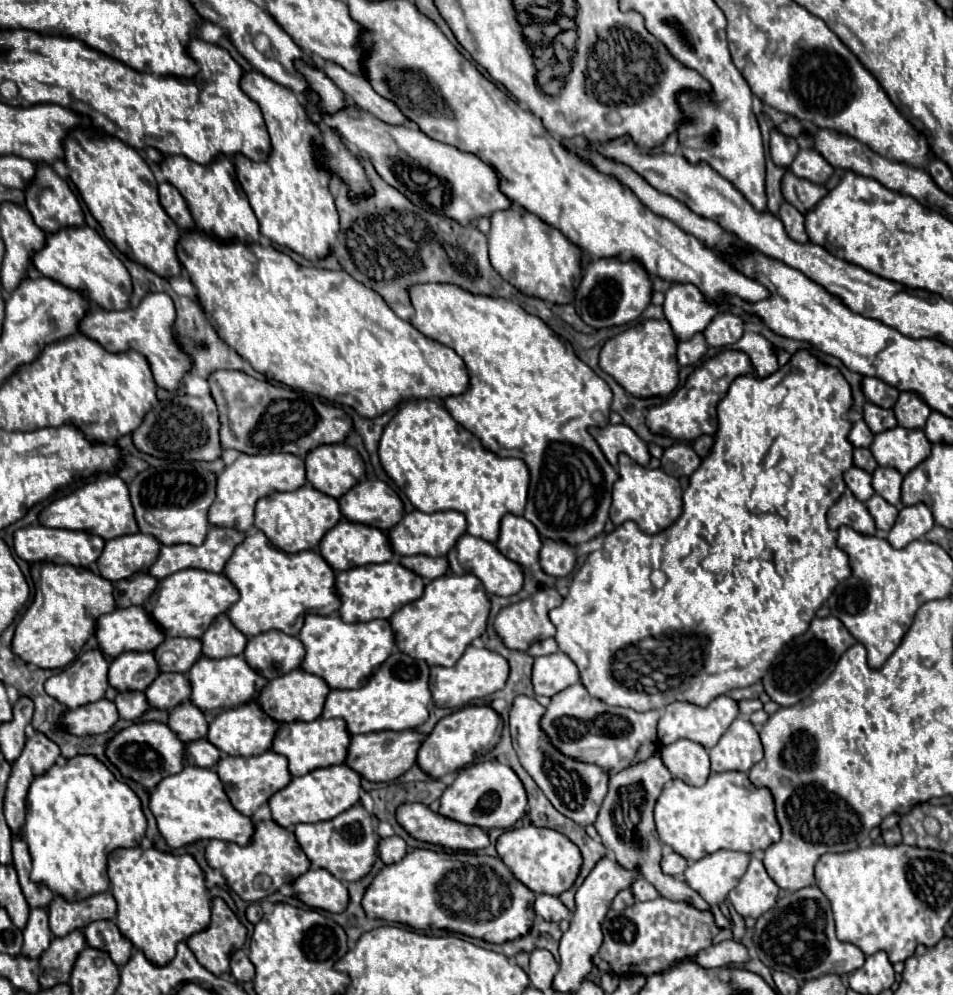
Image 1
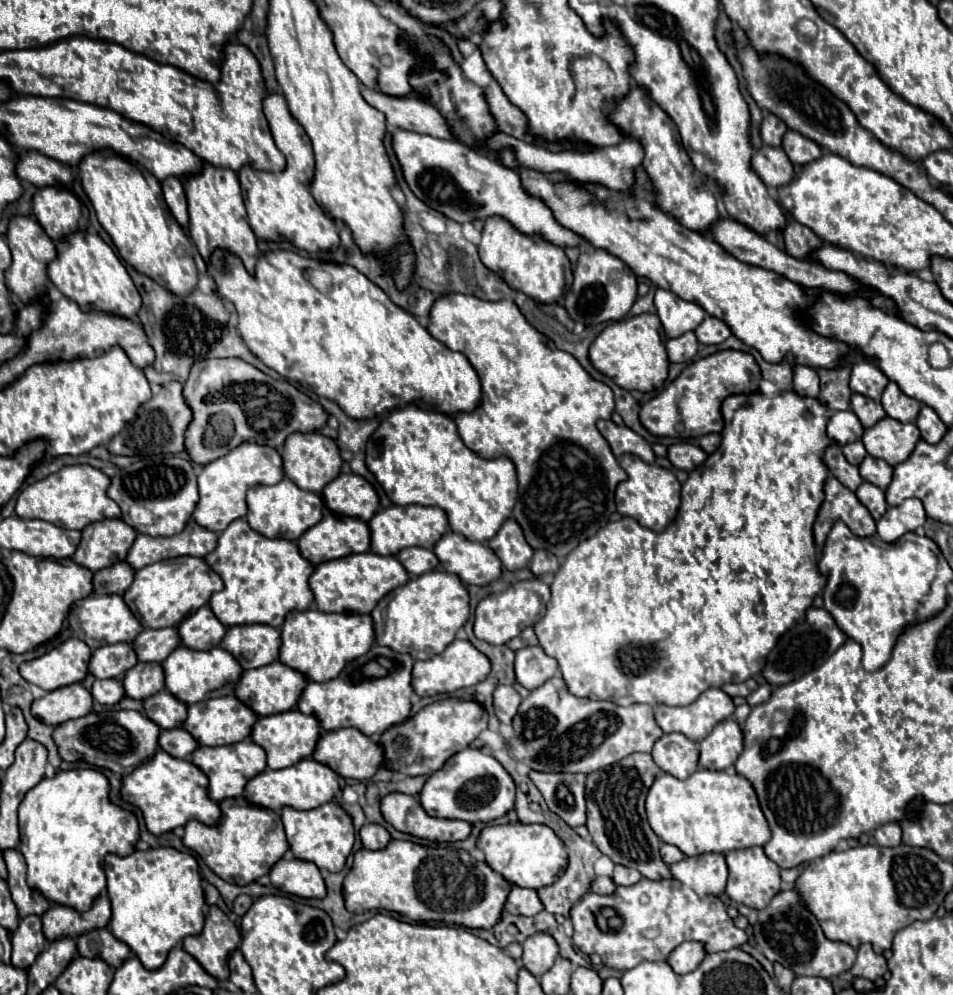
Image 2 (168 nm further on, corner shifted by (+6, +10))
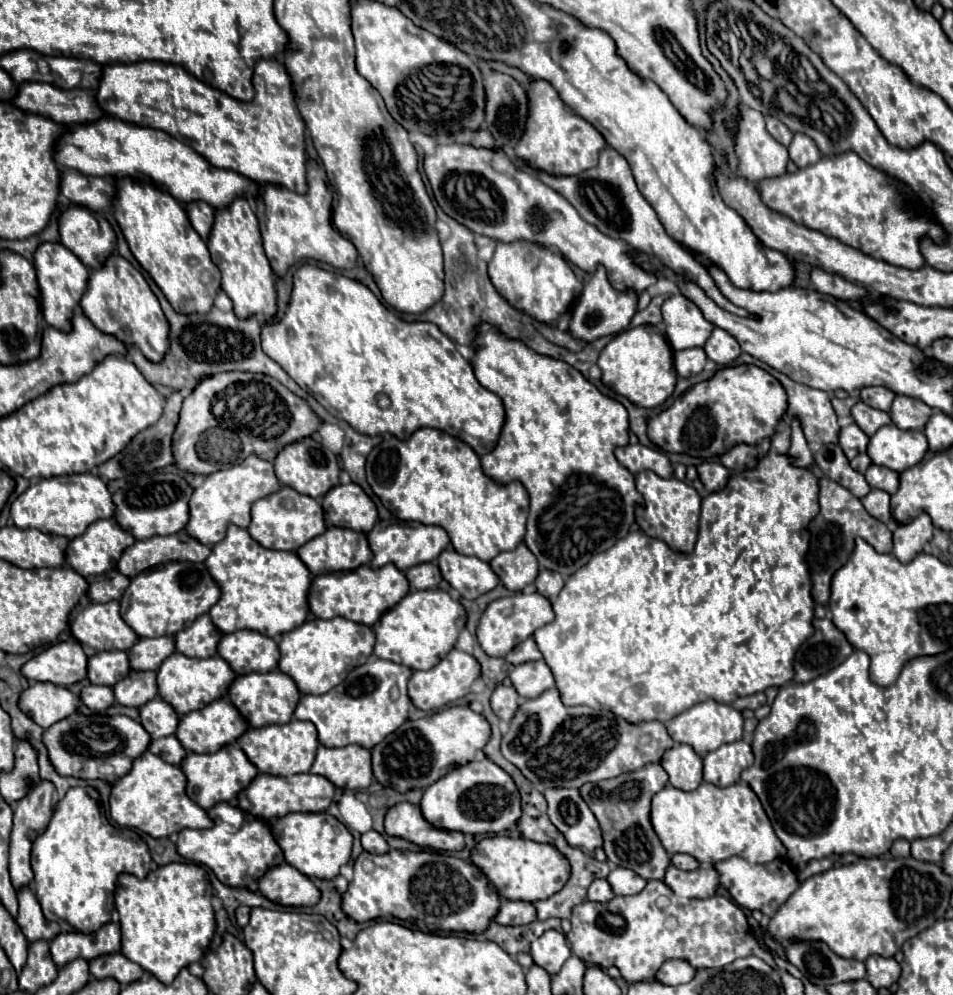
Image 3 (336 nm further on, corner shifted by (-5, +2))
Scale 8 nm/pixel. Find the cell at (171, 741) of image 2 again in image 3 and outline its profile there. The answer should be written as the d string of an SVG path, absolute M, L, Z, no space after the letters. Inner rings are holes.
M175 735L169 737L161 737L161 739L151 739L147 751L159 755L163 761L179 765L179 761L185 757L185 749L179 745L179 741L175 741Z

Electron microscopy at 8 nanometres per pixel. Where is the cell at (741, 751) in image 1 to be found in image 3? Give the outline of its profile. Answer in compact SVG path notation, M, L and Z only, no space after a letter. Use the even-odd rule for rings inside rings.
M747 741L727 743L703 757L703 781L715 787L727 787L737 783L741 771L751 765L753 753Z

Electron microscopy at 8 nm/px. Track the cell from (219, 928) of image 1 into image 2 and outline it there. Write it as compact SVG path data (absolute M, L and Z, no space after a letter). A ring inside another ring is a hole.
M210 905L202 933L184 937L184 949L216 979L228 979L228 957L238 947L240 931L216 905Z

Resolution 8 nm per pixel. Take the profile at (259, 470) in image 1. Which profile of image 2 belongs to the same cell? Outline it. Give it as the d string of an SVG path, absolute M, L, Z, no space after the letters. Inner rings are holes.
M244 443L232 449L228 455L204 465L198 475L200 501L192 513L194 521L214 533L222 533L232 521L246 517L246 489L252 485L276 485L284 479L282 455L266 445Z

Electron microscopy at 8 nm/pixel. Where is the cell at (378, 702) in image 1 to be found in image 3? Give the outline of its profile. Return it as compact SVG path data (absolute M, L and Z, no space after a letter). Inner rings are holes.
M369 657L367 663L355 667L335 689L323 695L301 695L293 717L311 721L317 727L317 741L323 747L359 745L363 749L373 749L387 733L393 733L407 721L411 707L411 699L407 697L409 677L411 669L405 665Z

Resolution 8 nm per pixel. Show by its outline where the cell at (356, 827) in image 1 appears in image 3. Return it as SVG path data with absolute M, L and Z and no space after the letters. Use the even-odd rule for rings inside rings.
M289 813L273 821L269 829L285 861L311 879L333 879L339 875L339 867L349 861L353 837L347 827L329 813Z

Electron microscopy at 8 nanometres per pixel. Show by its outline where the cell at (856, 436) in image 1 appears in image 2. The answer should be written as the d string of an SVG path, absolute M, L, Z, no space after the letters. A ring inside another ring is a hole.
M836 411L828 421L828 437L834 439L840 447L848 441L858 441L864 433L864 427L854 411Z

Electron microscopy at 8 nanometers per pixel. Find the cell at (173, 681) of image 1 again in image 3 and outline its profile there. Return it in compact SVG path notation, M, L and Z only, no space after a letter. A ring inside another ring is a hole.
M129 671L115 687L115 701L127 707L143 707L147 701L155 699L155 673L153 671Z

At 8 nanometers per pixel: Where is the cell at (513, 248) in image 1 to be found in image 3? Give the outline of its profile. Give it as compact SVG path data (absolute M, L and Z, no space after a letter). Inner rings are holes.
M529 241L497 243L495 255L489 263L489 277L497 293L509 305L547 325L557 323L563 311L567 313L569 305L575 297L579 297L583 287L561 255L555 255L549 249Z

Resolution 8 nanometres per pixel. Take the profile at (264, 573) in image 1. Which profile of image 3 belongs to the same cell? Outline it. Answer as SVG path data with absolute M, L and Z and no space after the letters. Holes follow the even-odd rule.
M229 525L225 539L211 547L205 565L221 589L219 601L209 611L221 633L253 629L267 637L277 637L305 623L311 575L295 553L263 549L245 529Z

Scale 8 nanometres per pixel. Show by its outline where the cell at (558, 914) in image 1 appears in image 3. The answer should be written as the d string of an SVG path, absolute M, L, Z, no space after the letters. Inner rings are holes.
M507 899L501 901L501 907L493 917L493 921L497 921L499 925L529 925L535 919L535 907L531 903Z

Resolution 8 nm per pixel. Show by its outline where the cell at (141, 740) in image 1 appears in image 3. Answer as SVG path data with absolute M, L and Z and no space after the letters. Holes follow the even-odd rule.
M73 713L43 731L43 743L49 751L49 761L55 771L63 777L77 777L77 779L103 779L115 781L129 773L131 761L141 757L147 751L151 735L125 715L83 715Z

